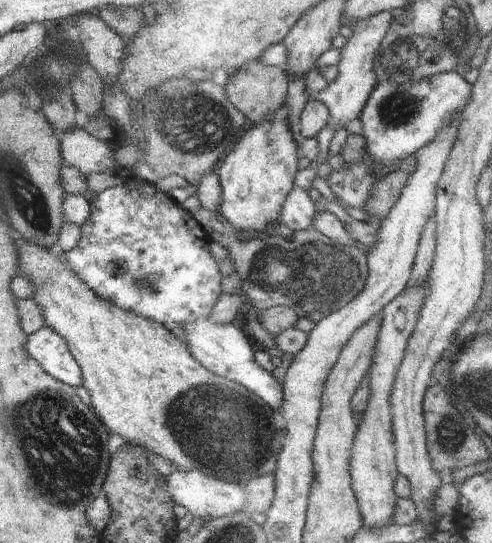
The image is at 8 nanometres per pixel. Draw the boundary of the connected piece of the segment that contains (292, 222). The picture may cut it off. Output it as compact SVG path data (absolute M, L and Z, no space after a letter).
M297 187L286 197L278 220L280 224L296 232L311 228L316 214L316 207L308 192Z

